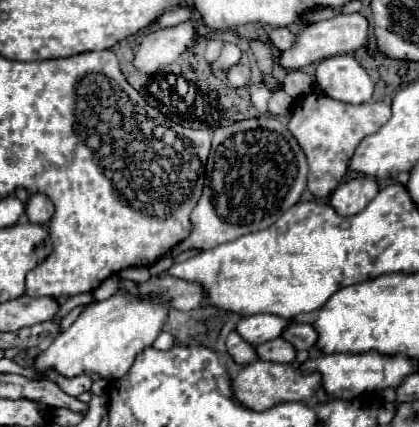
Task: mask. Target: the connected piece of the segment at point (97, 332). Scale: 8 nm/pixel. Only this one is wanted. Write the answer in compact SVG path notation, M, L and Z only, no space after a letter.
M119 292L109 300L89 304L85 312L71 324L71 328L61 332L47 350L35 356L33 370L53 370L65 378L75 378L81 374L99 374L105 380L121 380L133 366L137 354L141 354L155 342L165 320L167 306L163 302L141 302L135 296Z

